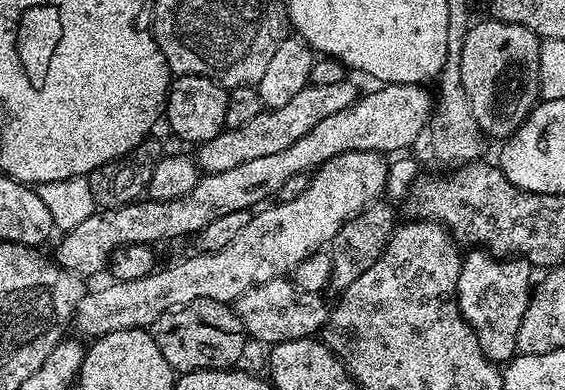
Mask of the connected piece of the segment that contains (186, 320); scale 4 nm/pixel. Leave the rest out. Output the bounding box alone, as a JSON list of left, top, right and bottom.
[151,298,247,373]

